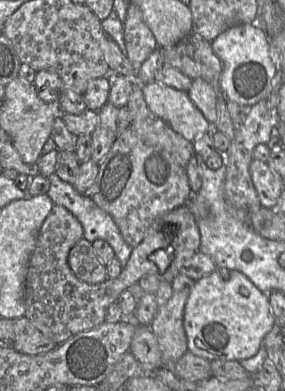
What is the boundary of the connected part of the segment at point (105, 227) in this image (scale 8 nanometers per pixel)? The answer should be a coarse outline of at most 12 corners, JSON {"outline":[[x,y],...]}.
{"outline":[[55,173],[47,195],[80,221],[85,239],[108,242],[123,268],[133,247],[112,216]]}

